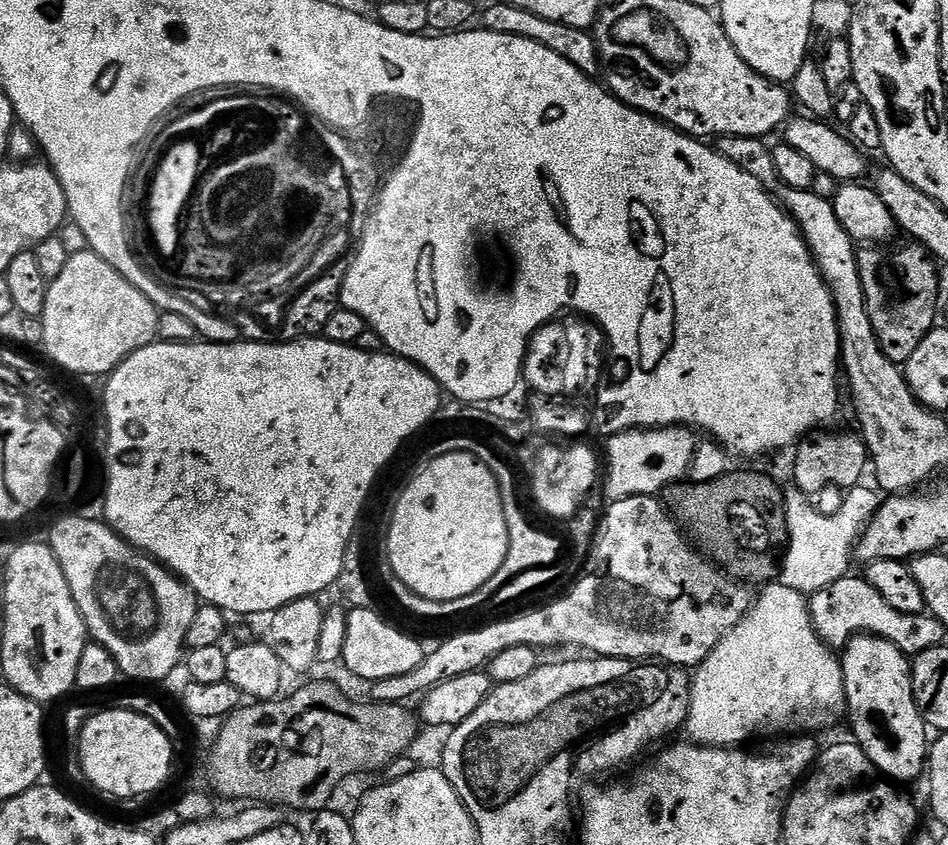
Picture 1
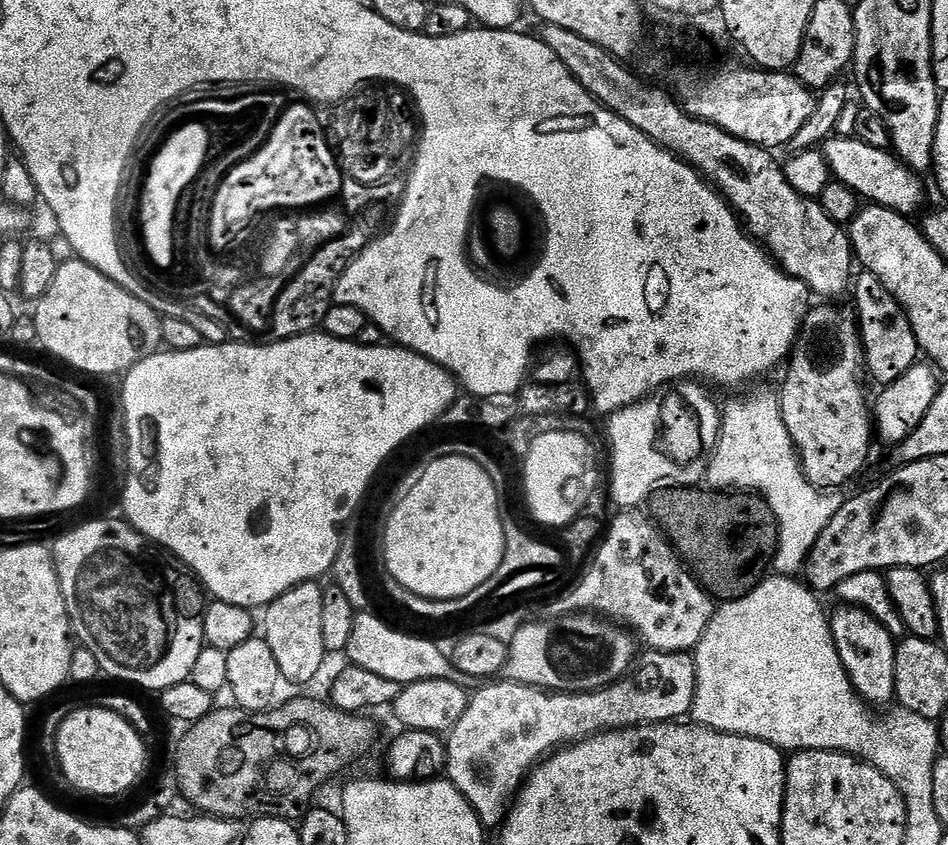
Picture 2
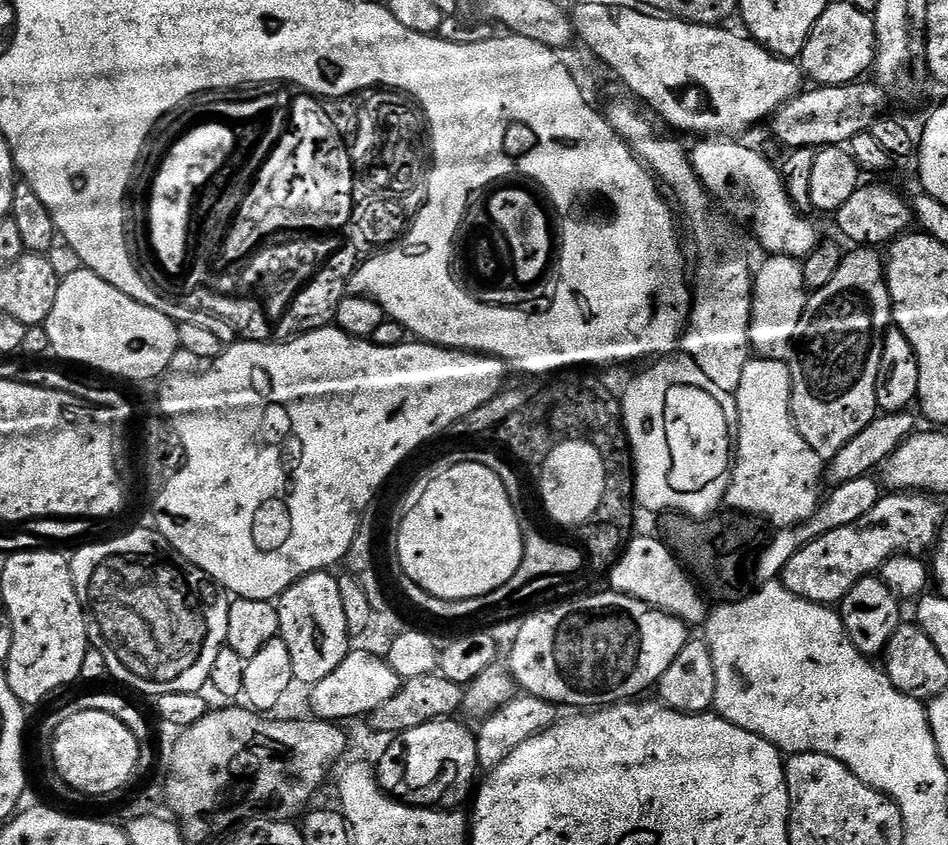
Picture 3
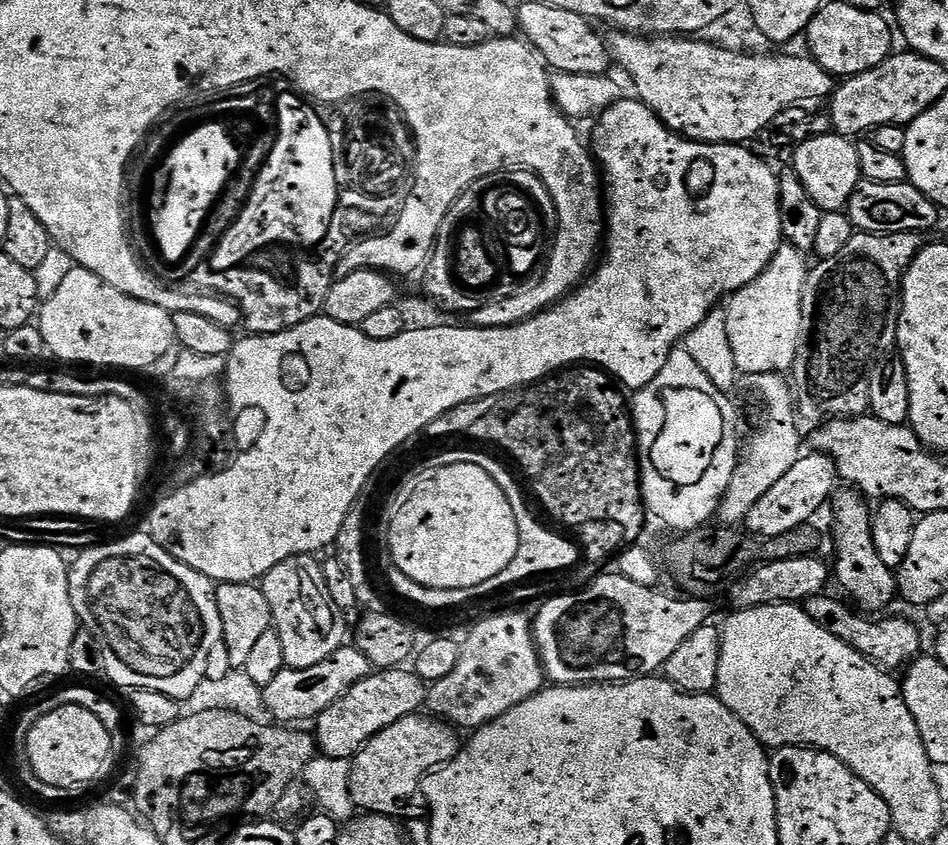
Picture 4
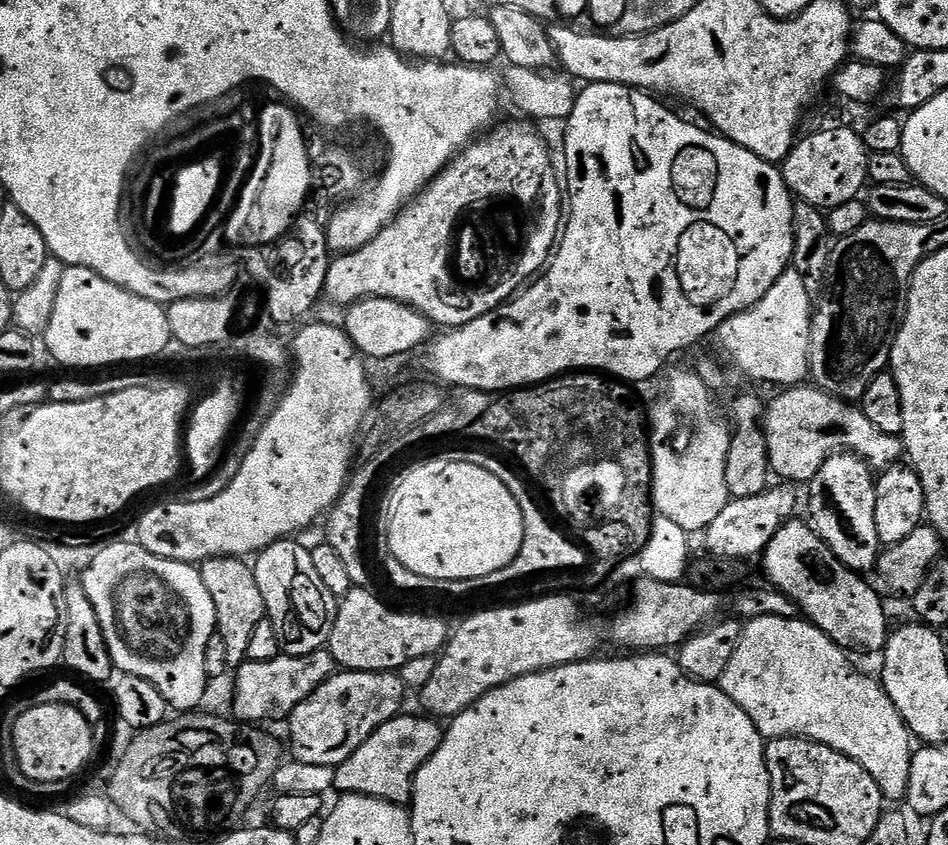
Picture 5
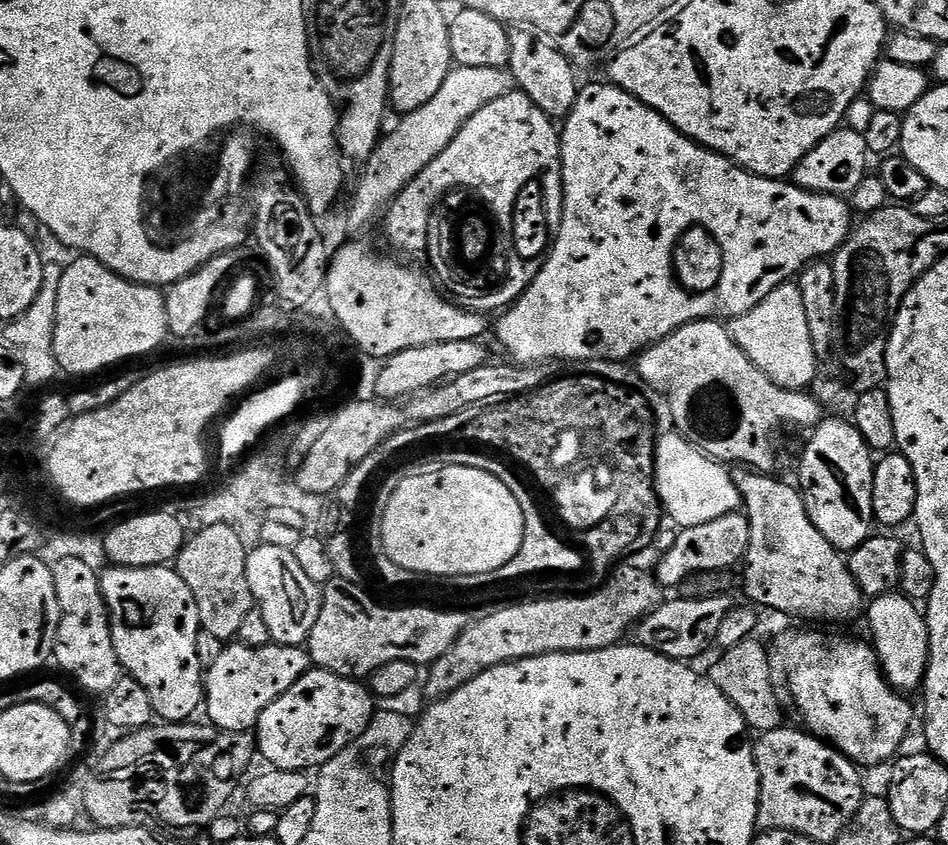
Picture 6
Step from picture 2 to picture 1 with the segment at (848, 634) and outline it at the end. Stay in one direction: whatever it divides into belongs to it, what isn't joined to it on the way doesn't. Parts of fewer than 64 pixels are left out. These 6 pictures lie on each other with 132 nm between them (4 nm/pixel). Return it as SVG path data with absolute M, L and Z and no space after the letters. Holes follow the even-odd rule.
M867 634L853 635L842 650L840 665L844 675L844 702L846 705L846 720L852 723L855 743L870 758L881 777L901 785L908 784L925 775L928 749L930 747L930 729L925 724L918 706L914 702L912 689L912 660L894 642L881 636Z

